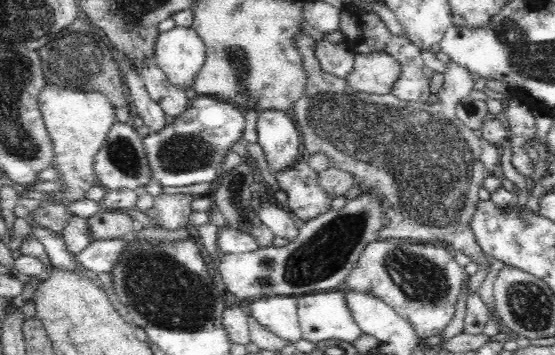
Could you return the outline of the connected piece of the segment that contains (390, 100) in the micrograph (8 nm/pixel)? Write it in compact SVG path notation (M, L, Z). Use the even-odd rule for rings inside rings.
M298 35L297 47L299 47L300 54L303 56L303 65L306 66L307 84L305 85L303 95L294 102L294 105L292 105L289 111L292 112L293 123L296 124L297 131L302 133L302 139L304 139L304 153L306 153L306 155L312 155L316 152L322 152L328 155L328 157L330 157L330 167L348 172L349 175L351 175L351 179L353 179L353 183L359 183L361 187L360 195L367 193L367 195L371 195L371 197L377 197L377 201L381 201L381 227L376 233L377 238L380 238L380 240L394 238L414 243L430 242L443 244L447 248L450 248L452 252L459 251L468 256L470 260L476 262L480 268L486 267L488 264L487 256L483 253L476 237L473 236L473 231L472 228L469 227L469 222L472 221L473 214L476 213L476 203L480 201L478 198L478 191L480 191L480 187L483 187L484 179L489 175L481 160L483 151L480 143L481 138L474 135L474 130L464 125L464 122L460 121L455 114L456 104L458 104L462 98L468 97L474 87L475 82L472 80L472 75L468 69L462 68L461 65L453 63L452 61L447 63L443 72L445 80L437 94L438 101L432 101L432 104L420 104L402 101L391 93L381 96L378 94L358 92L352 89L345 78L336 77L323 70L316 56L317 47L310 36Z

